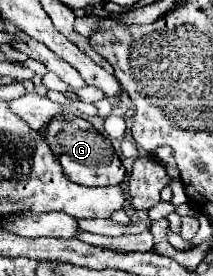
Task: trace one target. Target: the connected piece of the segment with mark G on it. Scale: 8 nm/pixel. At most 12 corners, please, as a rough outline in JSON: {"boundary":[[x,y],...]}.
{"boundary":[[62,114],[46,142],[68,180],[114,186],[126,178],[110,140]]}

